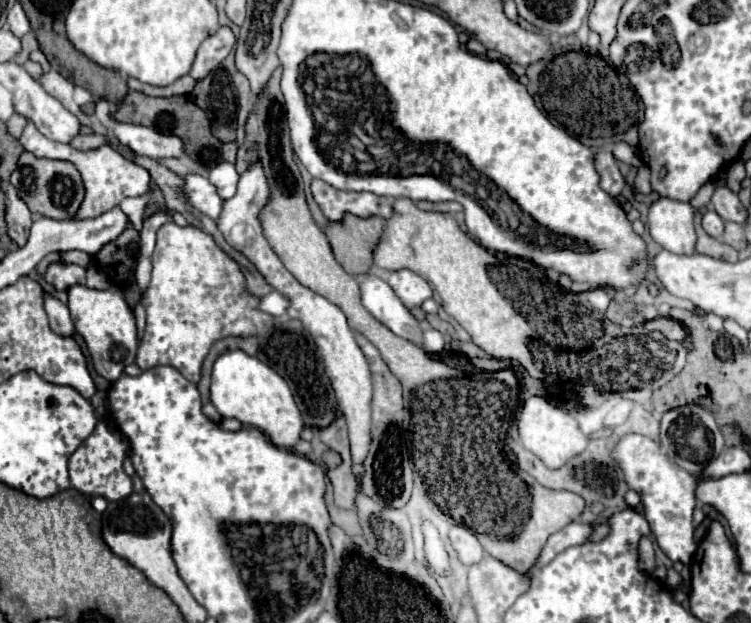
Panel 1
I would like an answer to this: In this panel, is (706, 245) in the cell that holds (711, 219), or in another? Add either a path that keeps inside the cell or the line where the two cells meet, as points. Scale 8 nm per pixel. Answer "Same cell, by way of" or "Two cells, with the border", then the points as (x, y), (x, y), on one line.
Two cells, with the border (703, 212), (703, 218), (701, 219), (702, 228), (706, 231), (706, 234), (708, 234), (708, 236), (711, 236), (712, 238), (721, 239)

